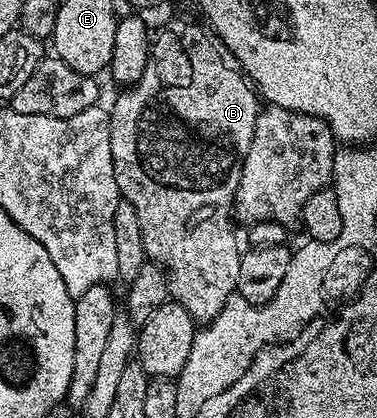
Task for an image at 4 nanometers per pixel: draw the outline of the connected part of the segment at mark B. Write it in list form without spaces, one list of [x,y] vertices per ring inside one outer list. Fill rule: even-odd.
[[[170,21],[159,33],[157,30],[153,34],[150,58],[148,67],[144,67],[144,75],[140,75],[135,85],[123,88],[119,93],[122,94],[115,99],[114,106],[109,106],[108,112],[112,139],[112,167],[121,200],[132,203],[136,219],[140,219],[140,231],[144,235],[144,251],[153,264],[162,266],[162,271],[166,274],[167,294],[176,303],[183,305],[196,323],[209,323],[212,319],[216,319],[216,315],[220,315],[220,311],[224,311],[224,303],[228,303],[228,299],[235,296],[240,279],[243,250],[238,249],[238,237],[234,234],[234,225],[236,226],[234,196],[240,183],[242,164],[250,150],[250,140],[256,131],[256,119],[260,112],[259,94],[240,67],[234,52],[219,37],[214,36],[209,28],[201,29],[190,21]]]

